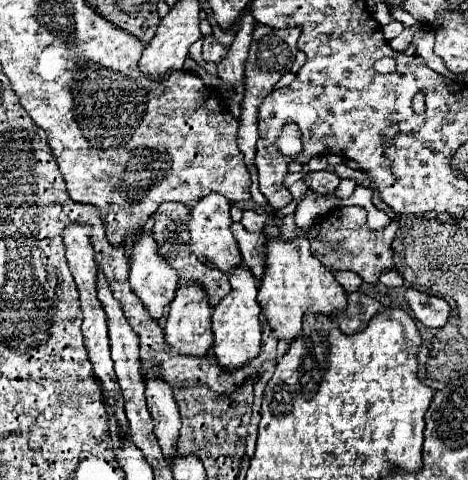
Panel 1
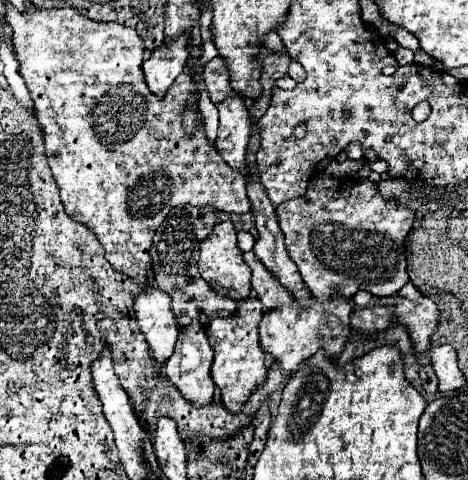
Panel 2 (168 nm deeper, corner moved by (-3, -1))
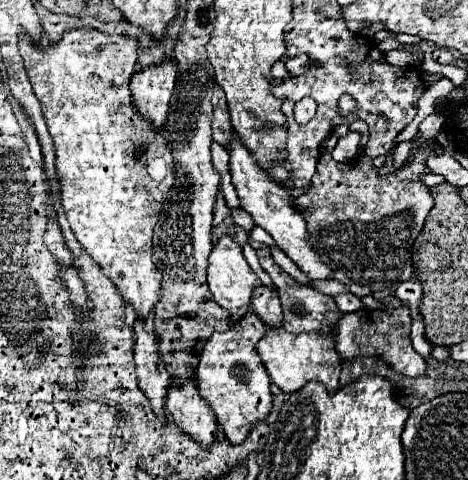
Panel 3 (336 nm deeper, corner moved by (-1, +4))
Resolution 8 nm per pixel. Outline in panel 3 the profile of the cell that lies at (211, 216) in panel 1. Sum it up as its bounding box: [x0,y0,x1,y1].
[208,235,262,321]

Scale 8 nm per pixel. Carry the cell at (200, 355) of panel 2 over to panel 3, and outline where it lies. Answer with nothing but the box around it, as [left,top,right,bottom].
[168,379,218,449]

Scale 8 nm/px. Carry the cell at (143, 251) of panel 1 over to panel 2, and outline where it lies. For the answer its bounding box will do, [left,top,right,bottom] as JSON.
[134,280,178,368]

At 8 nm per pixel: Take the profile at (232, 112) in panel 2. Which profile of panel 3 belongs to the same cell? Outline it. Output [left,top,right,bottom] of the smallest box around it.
[230,135,332,279]

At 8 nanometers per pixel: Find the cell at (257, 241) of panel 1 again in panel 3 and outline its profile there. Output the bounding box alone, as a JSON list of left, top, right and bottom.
[250,285,282,329]

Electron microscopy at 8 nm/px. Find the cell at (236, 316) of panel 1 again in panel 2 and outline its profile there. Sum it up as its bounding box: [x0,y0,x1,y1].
[208,298,266,412]

